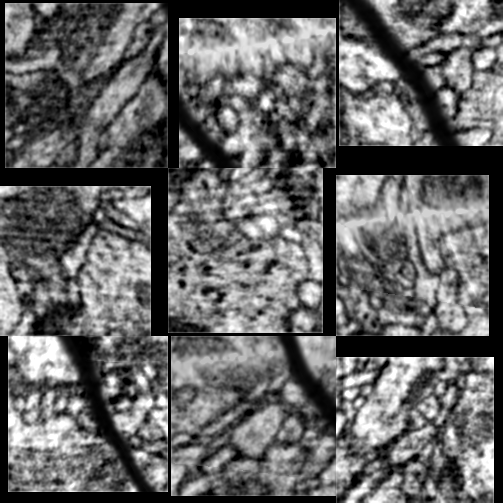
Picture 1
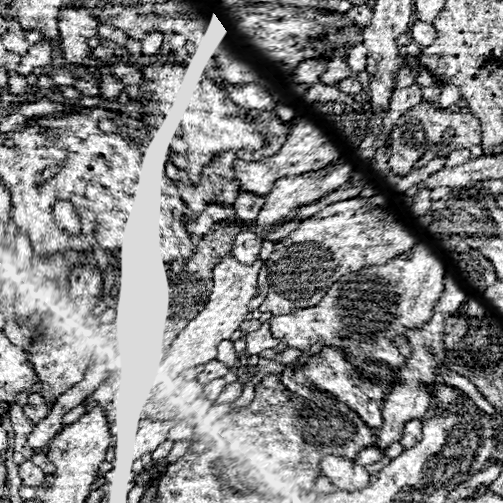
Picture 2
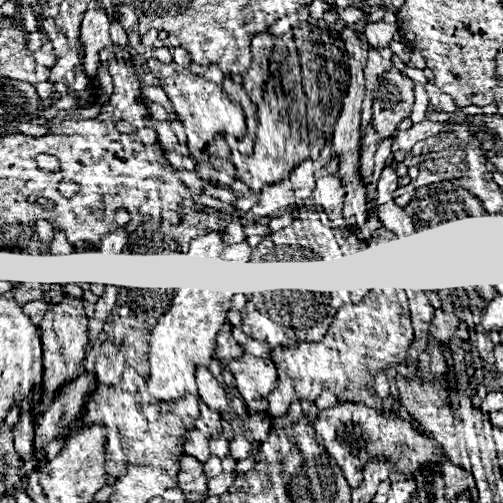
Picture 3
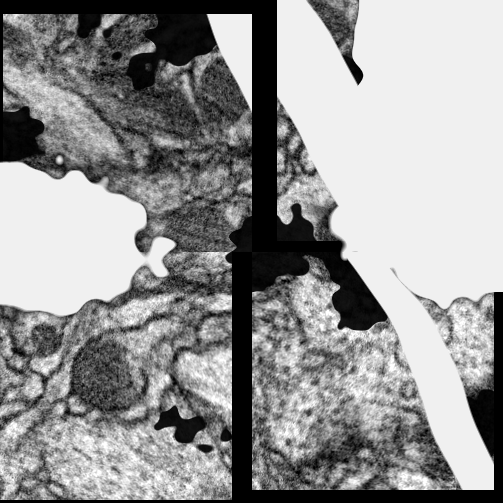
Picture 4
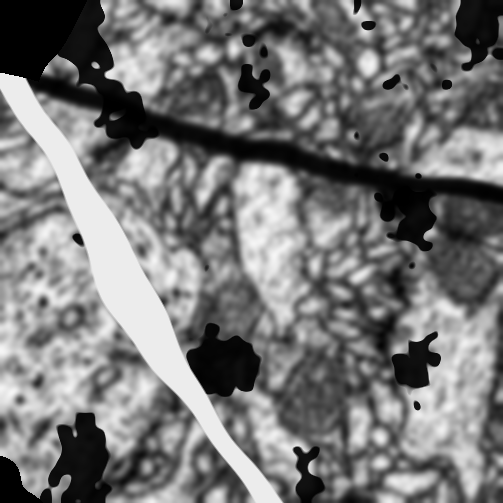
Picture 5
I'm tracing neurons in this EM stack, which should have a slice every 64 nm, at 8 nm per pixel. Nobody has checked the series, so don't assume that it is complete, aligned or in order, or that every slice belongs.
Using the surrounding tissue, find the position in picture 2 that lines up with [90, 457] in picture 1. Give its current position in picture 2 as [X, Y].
[108, 9]

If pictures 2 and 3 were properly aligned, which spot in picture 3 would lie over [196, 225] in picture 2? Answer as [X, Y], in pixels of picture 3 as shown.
[186, 200]

